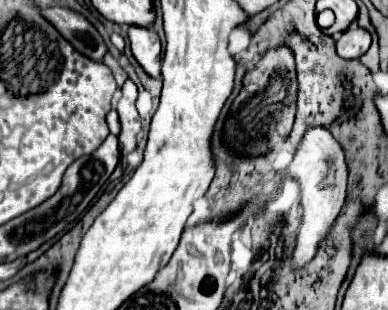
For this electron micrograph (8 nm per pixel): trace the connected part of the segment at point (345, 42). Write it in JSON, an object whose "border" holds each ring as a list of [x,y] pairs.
{"border":[[[350,26],[346,32],[342,32],[336,38],[338,56],[346,58],[346,60],[356,60],[356,58],[360,58],[362,54],[368,52],[370,42],[372,42],[372,38],[370,38],[370,34],[364,28]]]}

